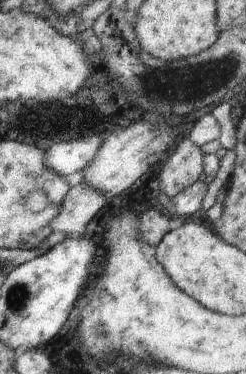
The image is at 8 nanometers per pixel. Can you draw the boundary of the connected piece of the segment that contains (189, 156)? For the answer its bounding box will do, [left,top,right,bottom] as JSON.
[157,136,204,199]

